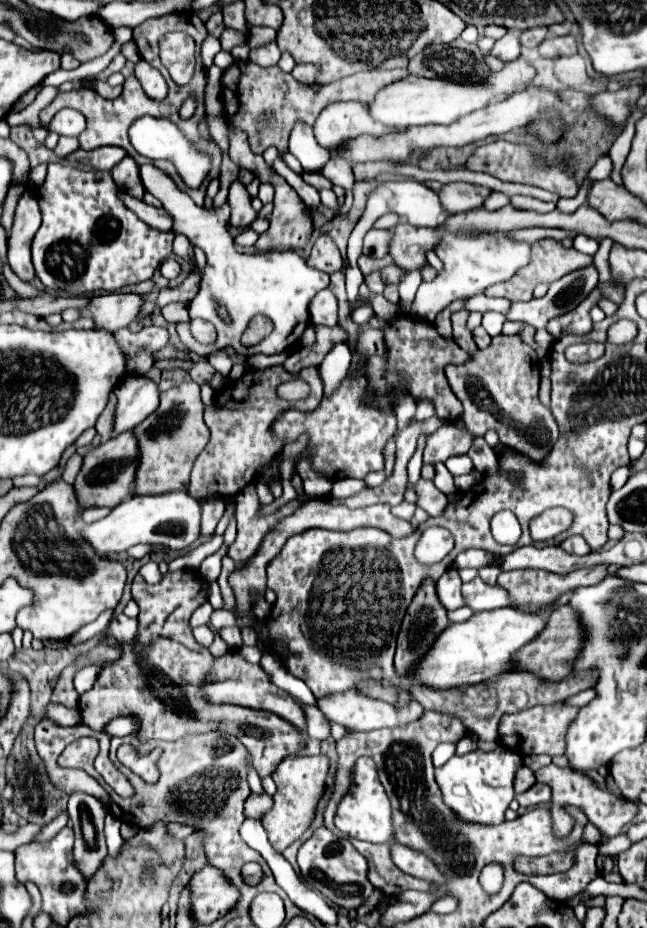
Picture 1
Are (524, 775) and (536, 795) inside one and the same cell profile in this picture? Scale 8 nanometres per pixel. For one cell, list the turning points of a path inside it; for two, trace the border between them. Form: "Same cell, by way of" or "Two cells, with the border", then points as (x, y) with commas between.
Two cells, with the border (516, 795), (526, 792), (527, 790), (529, 790), (529, 788), (531, 788), (531, 786), (533, 786), (533, 784), (536, 784), (536, 782)

